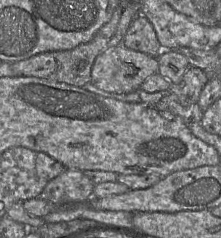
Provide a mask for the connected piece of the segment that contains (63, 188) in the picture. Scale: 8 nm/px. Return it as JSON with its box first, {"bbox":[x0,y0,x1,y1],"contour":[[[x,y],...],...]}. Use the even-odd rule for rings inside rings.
{"bbox":[39,168,95,205],"contour":[[[66,168],[50,180],[39,197],[55,205],[71,205],[87,202],[92,196],[95,183],[79,169]]]}

